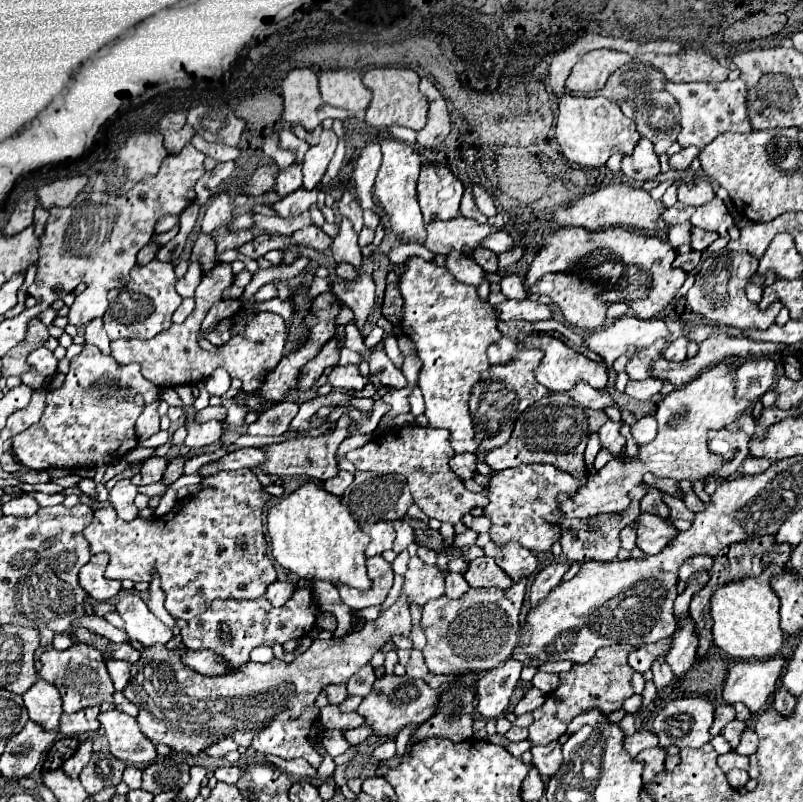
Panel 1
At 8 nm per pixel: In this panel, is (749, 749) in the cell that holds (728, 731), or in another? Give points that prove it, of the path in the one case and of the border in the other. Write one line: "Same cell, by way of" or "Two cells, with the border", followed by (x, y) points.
Two cells, with the border (735, 749), (738, 747), (738, 744), (740, 743), (740, 736), (742, 735), (742, 732), (751, 725)

